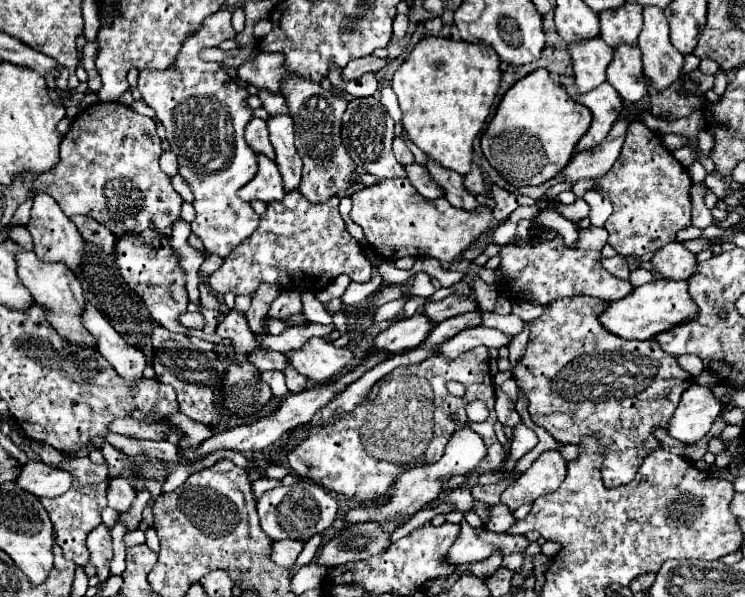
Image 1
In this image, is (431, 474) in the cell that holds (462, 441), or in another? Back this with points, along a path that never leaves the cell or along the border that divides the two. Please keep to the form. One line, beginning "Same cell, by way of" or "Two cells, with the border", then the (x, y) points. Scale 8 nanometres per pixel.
Same cell, by way of (432, 474)

